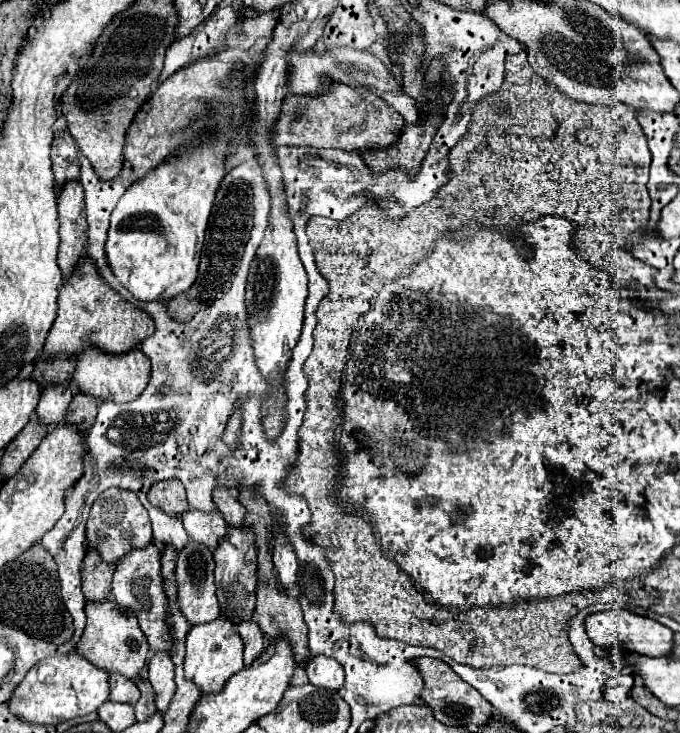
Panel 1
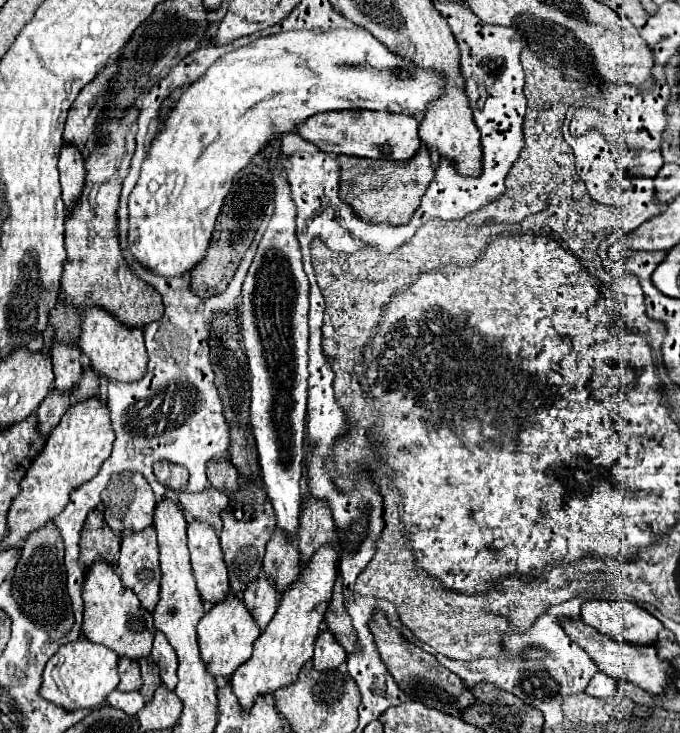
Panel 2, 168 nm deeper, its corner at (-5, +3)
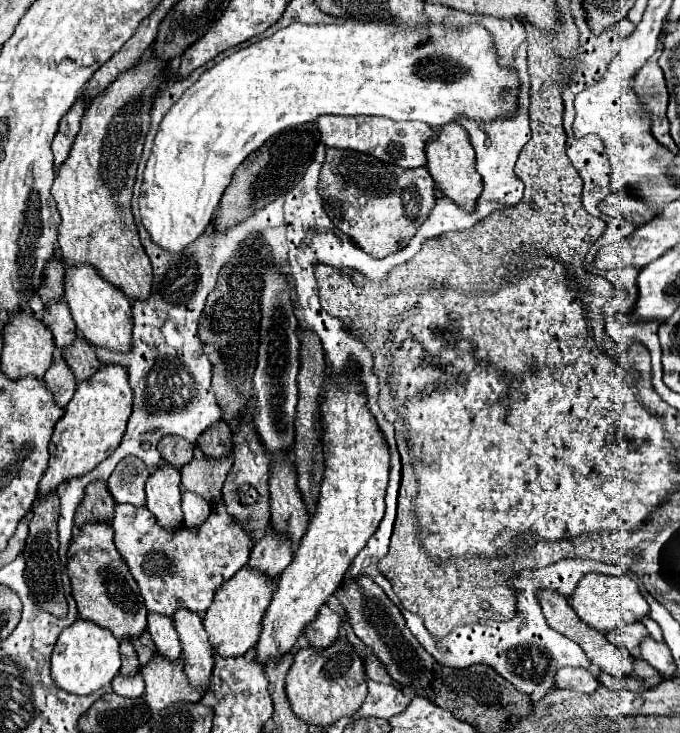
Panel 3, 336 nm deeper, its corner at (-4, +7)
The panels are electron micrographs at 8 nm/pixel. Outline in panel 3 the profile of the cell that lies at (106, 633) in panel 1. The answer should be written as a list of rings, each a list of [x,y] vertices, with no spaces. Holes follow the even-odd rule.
[[[103,521],[85,523],[69,543],[67,575],[71,579],[71,593],[79,609],[79,617],[113,631],[117,639],[141,635],[147,629],[147,609],[141,601],[137,583],[129,567],[113,543],[113,527]]]

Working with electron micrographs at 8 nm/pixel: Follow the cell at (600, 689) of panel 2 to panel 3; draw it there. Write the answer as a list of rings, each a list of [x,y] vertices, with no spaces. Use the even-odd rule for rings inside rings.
[[[561,667],[555,673],[555,689],[575,689],[581,693],[593,693],[599,687],[599,681],[587,669]]]

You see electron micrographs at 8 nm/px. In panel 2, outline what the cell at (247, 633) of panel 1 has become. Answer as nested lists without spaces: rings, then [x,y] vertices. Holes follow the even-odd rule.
[[[258,577],[258,581],[252,581],[244,593],[244,605],[254,617],[260,631],[266,629],[266,625],[272,621],[276,613],[276,605],[280,601],[280,595],[276,593],[274,585],[264,577]]]

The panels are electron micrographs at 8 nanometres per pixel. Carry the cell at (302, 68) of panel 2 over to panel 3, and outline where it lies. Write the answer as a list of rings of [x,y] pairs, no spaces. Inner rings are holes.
[[[345,21],[341,25],[303,25],[303,23],[293,23],[285,29],[279,29],[275,35],[261,39],[253,45],[249,45],[247,49],[235,51],[233,55],[229,55],[227,59],[223,59],[221,63],[217,63],[215,67],[207,69],[199,81],[195,85],[191,85],[183,97],[177,101],[177,105],[173,105],[173,109],[165,115],[163,123],[159,125],[159,133],[155,137],[155,145],[151,151],[151,157],[147,161],[145,167],[145,181],[141,187],[141,197],[139,197],[139,205],[141,205],[141,221],[145,225],[145,229],[151,233],[151,239],[161,245],[163,249],[169,249],[171,253],[181,253],[181,249],[185,249],[185,245],[189,245],[191,241],[195,241],[209,225],[209,221],[213,219],[215,207],[221,201],[221,195],[225,191],[225,187],[231,181],[233,171],[241,165],[241,161],[253,153],[255,149],[259,149],[269,137],[277,135],[279,131],[287,129],[287,127],[295,127],[301,125],[305,121],[315,121],[319,115],[381,115],[393,121],[423,121],[435,129],[457,121],[457,117],[467,117],[473,119],[477,123],[491,123],[497,119],[509,119],[517,113],[517,95],[519,95],[519,75],[515,69],[503,67],[497,61],[497,51],[495,51],[495,43],[493,43],[493,35],[483,27],[483,25],[469,25],[469,27],[445,27],[445,25],[435,25],[435,23],[427,23],[427,25],[417,25],[417,27],[403,27],[403,29],[395,29],[391,25],[377,25],[377,23],[359,23],[359,21]]]

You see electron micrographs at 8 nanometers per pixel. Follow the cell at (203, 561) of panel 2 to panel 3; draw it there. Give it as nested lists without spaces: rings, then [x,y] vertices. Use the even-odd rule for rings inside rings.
[[[183,491],[181,509],[183,509],[183,517],[185,517],[187,527],[201,525],[201,521],[205,521],[205,517],[209,517],[209,513],[211,513],[209,503],[201,495],[191,493],[191,491]]]

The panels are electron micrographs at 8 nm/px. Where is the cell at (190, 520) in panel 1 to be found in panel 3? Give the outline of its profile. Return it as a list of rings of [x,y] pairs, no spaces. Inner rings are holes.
[[[195,453],[195,457],[181,469],[181,479],[183,479],[181,485],[183,489],[201,493],[201,497],[205,497],[209,505],[215,505],[221,497],[221,487],[231,469],[231,463],[233,463],[231,455],[213,459],[199,453],[199,459],[197,459],[197,453]]]

